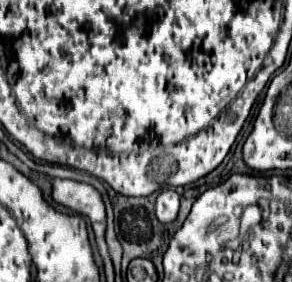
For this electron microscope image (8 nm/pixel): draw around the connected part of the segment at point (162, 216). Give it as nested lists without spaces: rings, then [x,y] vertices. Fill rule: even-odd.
[[[164,189],[156,197],[154,213],[156,213],[160,223],[172,223],[176,219],[176,215],[178,215],[178,207],[180,207],[178,193],[172,191],[172,189]]]

